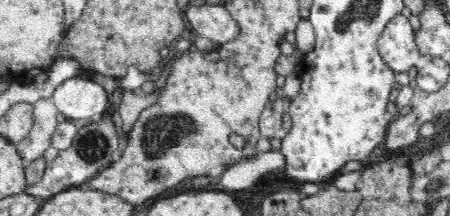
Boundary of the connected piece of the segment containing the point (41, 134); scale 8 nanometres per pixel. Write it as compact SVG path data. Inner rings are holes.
M40 99L33 105L33 125L28 136L17 144L17 151L24 162L43 156L51 145L52 134L58 126L58 110L51 99Z

